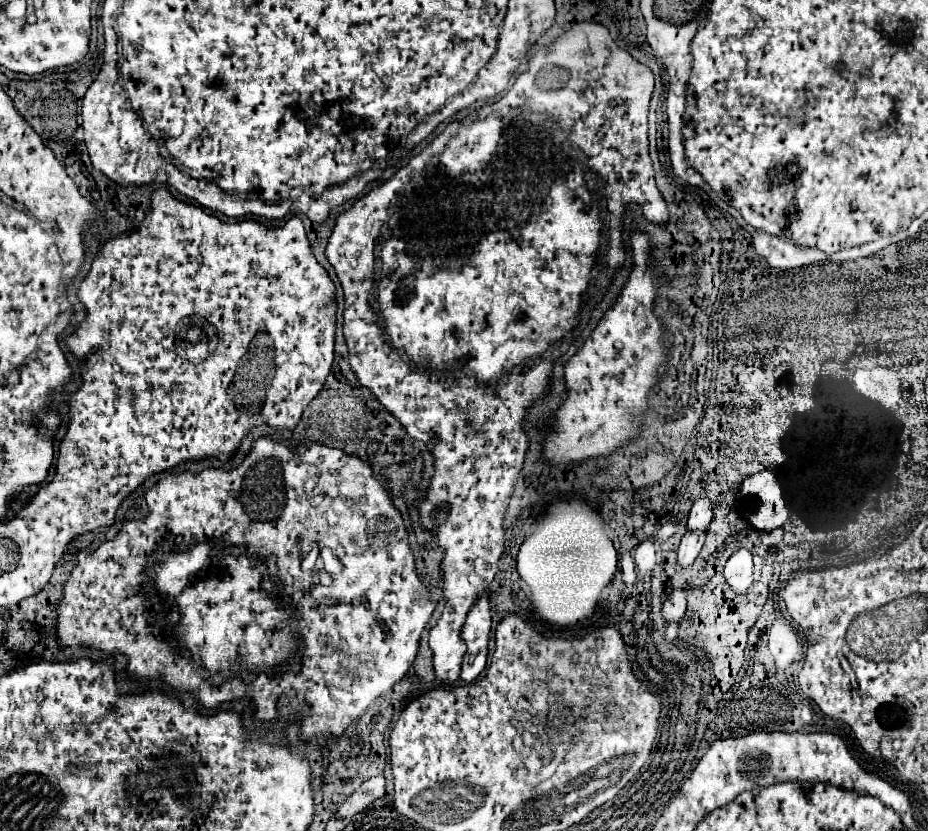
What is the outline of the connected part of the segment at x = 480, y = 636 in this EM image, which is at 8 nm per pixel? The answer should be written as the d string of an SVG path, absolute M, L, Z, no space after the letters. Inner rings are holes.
M489 591L481 593L473 609L469 609L461 637L467 645L467 655L461 665L461 679L473 683L485 669L487 663L487 643L491 631L491 613L489 613Z

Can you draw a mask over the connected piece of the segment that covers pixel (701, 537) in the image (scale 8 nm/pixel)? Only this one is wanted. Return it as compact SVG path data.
M707 529L703 531L687 531L681 539L681 545L679 545L679 565L681 567L689 567L695 557L699 555L703 543L705 543L705 535L707 535Z

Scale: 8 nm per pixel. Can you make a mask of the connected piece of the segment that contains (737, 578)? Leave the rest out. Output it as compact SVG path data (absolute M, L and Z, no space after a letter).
M737 549L725 565L727 583L735 593L743 593L753 583L753 559L747 549Z

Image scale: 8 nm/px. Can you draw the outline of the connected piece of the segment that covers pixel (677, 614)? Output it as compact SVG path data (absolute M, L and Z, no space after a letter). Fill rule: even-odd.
M673 589L671 595L663 603L665 621L667 623L679 623L685 615L685 607L687 607L687 599L685 599L683 589Z

